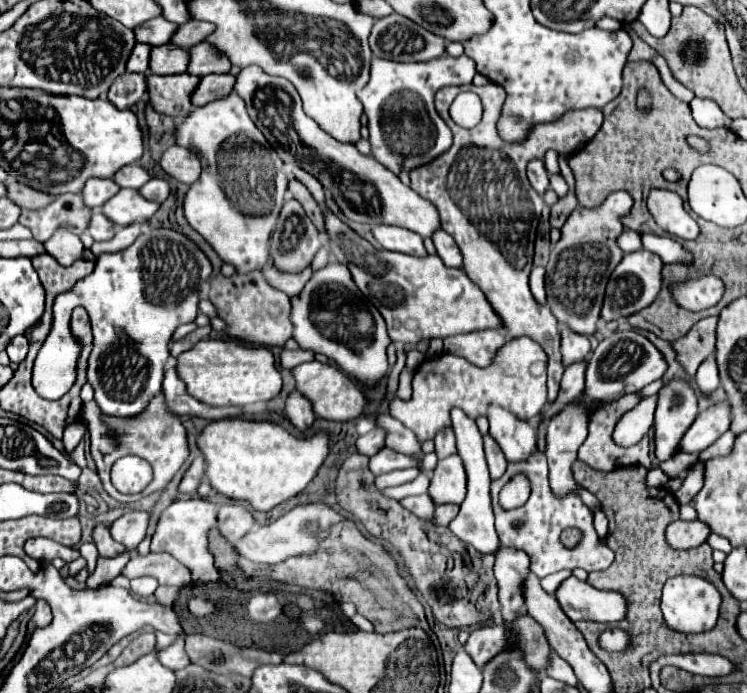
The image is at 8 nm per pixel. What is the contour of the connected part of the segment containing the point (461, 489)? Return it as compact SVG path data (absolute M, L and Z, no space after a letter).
M459 454L437 462L429 486L429 494L435 504L447 504L447 502L461 504L465 498L465 486L467 478Z

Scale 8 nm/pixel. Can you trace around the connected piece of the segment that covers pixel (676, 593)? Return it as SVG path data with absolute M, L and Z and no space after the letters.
M673 576L663 586L663 596L661 596L663 620L675 632L699 634L711 630L717 624L719 606L721 606L721 594L717 592L717 588L713 588L709 580L701 576Z

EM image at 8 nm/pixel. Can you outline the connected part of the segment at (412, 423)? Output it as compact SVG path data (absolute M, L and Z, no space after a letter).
M519 336L507 340L507 344L499 348L499 356L495 356L491 366L487 368L479 368L463 360L461 356L453 354L443 354L435 362L425 360L413 378L411 400L403 402L395 398L389 404L389 408L393 418L397 418L401 424L413 430L419 442L425 442L431 440L437 434L437 430L451 426L449 412L455 406L467 412L469 418L487 414L489 404L499 404L523 420L539 416L543 404L547 402L545 382L547 382L547 354L529 336Z

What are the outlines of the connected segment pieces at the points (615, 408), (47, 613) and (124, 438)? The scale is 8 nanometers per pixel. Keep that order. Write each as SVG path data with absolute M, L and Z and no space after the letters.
M629 394L629 396L623 396L611 404L605 404L605 406L599 406L592 412L589 412L589 426L587 440L583 442L583 446L579 448L579 460L585 462L587 466L595 468L595 470L603 470L603 472L609 472L609 470L615 470L615 468L621 468L621 466L635 466L635 464L641 464L645 466L647 470L653 468L651 464L651 458L649 458L649 436L645 436L643 440L639 440L639 444L631 446L631 448L621 448L617 444L613 444L613 428L615 424L619 422L619 418L629 412L637 402L639 402L639 394Z
M37 604L35 606L35 614L33 614L33 618L31 618L31 624L35 626L35 628L43 628L43 626L47 626L51 622L51 608L49 608L49 604Z
M157 394L149 404L147 408L139 414L139 416L133 416L133 418L117 418L117 416L103 416L99 412L99 406L91 400L87 404L83 404L81 408L81 418L85 420L85 424L89 422L89 432L91 432L91 456L97 464L97 472L99 476L107 474L109 476L109 470L113 466L113 462L125 454L137 454L141 458L145 458L151 466L153 466L153 482L139 494L133 494L133 496L127 496L127 494L121 494L117 490L113 490L113 484L111 484L111 478L109 480L101 480L107 494L119 502L135 502L143 496L149 496L157 490L163 490L171 480L173 476L177 474L177 470L183 466L183 462L187 460L189 456L189 444L187 444L187 430L183 426L183 422L179 420L179 416L175 414L169 414L167 408L165 408L165 398L163 394Z

